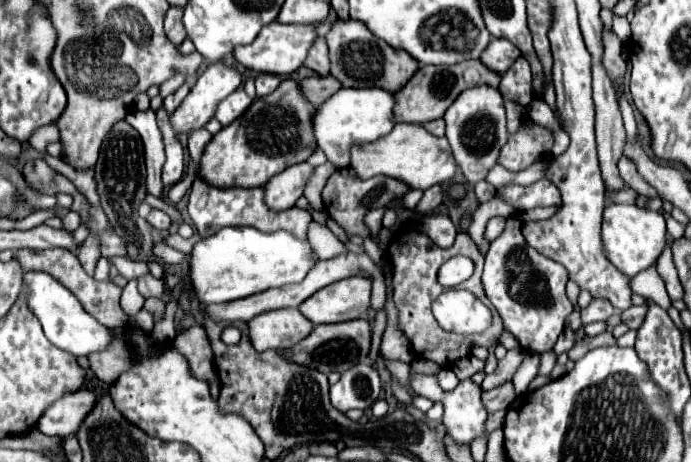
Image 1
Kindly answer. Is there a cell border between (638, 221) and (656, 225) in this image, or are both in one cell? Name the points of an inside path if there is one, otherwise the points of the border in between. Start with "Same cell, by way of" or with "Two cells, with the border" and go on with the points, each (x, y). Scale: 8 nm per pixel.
Same cell, by way of (652, 221)

